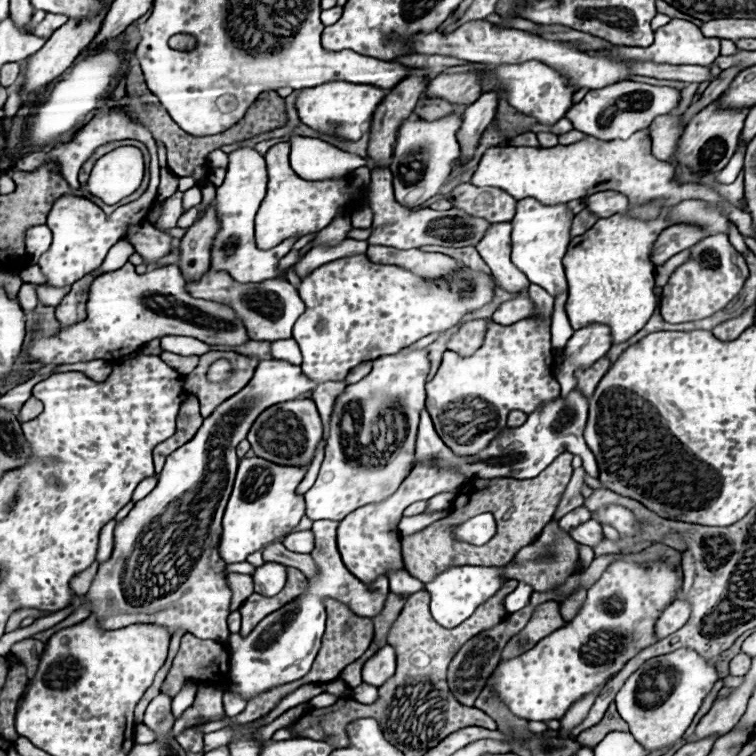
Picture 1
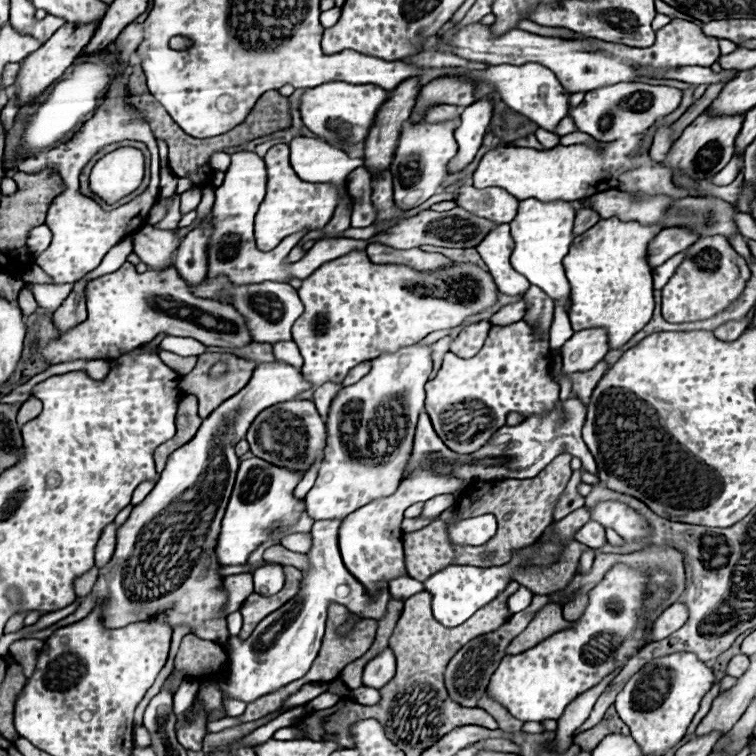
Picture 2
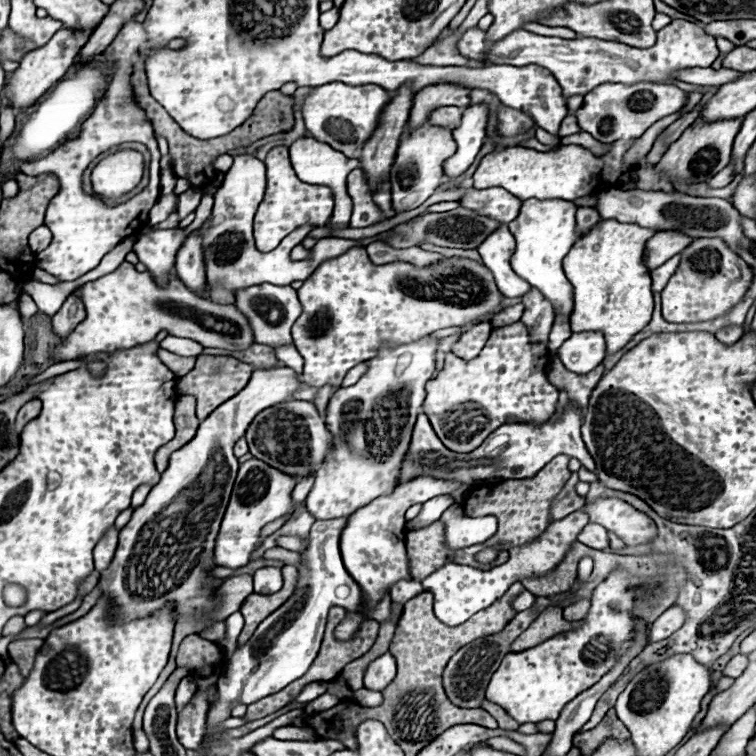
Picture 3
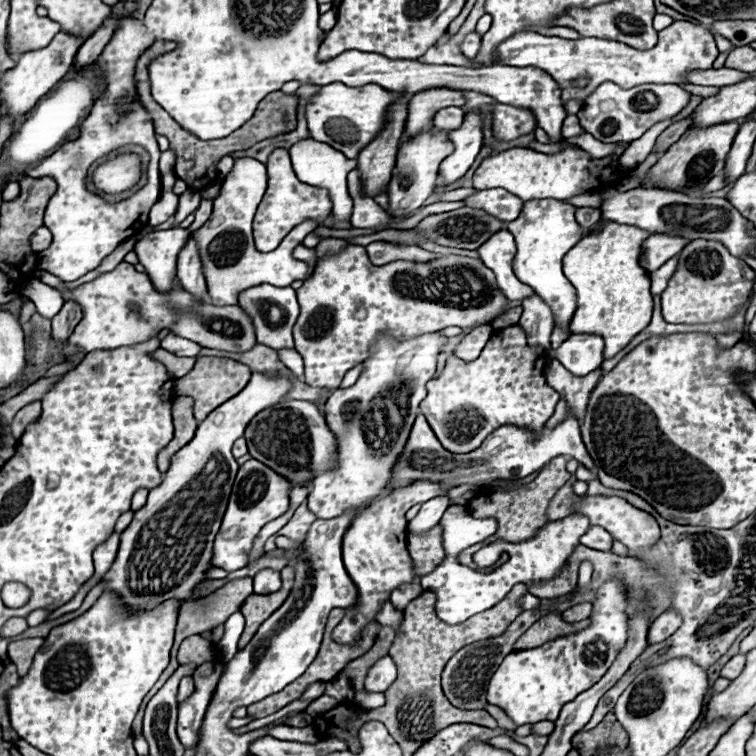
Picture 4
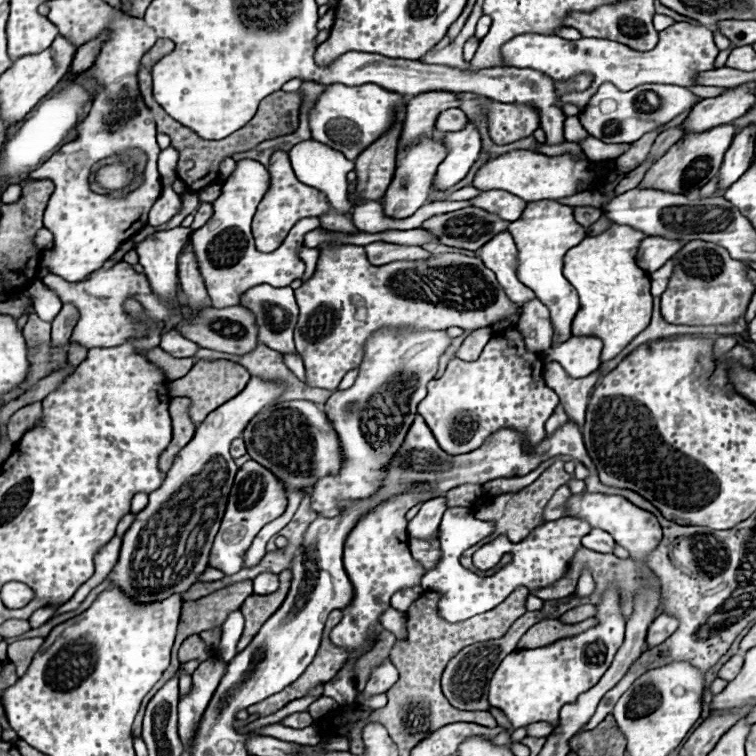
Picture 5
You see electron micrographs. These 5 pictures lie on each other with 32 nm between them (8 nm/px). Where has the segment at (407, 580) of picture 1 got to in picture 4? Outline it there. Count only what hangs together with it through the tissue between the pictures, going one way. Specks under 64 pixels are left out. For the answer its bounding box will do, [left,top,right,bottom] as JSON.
[390,582,424,610]

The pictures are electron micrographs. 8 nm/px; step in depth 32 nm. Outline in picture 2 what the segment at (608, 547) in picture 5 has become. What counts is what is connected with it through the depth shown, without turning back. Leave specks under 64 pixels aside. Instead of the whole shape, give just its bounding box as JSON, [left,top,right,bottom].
[574,520,606,548]

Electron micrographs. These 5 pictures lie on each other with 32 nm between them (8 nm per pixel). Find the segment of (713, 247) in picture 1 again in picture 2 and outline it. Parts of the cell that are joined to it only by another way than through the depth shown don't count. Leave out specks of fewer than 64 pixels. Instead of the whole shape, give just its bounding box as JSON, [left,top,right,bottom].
[662,236,750,324]

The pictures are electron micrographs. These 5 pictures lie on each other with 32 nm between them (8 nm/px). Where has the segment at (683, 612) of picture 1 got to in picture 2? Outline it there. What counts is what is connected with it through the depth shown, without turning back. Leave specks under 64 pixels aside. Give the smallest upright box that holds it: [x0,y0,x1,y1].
[652,602,688,640]

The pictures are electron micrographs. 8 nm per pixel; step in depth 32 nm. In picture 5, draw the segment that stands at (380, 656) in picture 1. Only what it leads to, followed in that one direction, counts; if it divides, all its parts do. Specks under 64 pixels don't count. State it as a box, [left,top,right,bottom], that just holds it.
[364,660,398,696]

